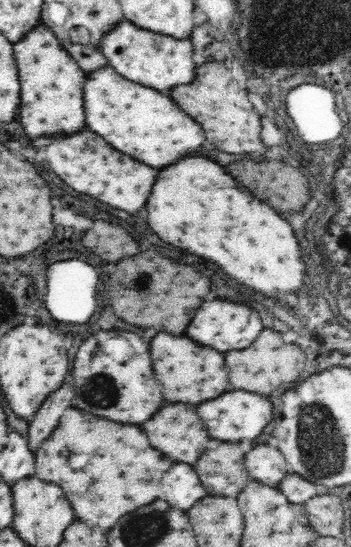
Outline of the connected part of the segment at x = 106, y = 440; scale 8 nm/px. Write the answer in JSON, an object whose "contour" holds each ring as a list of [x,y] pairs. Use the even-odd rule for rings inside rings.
{"contour":[[[82,409],[64,411],[58,427],[36,453],[36,477],[60,485],[76,517],[102,529],[112,529],[120,517],[154,503],[160,497],[160,479],[172,465],[172,459],[150,447],[146,433],[136,425],[120,425]]]}

